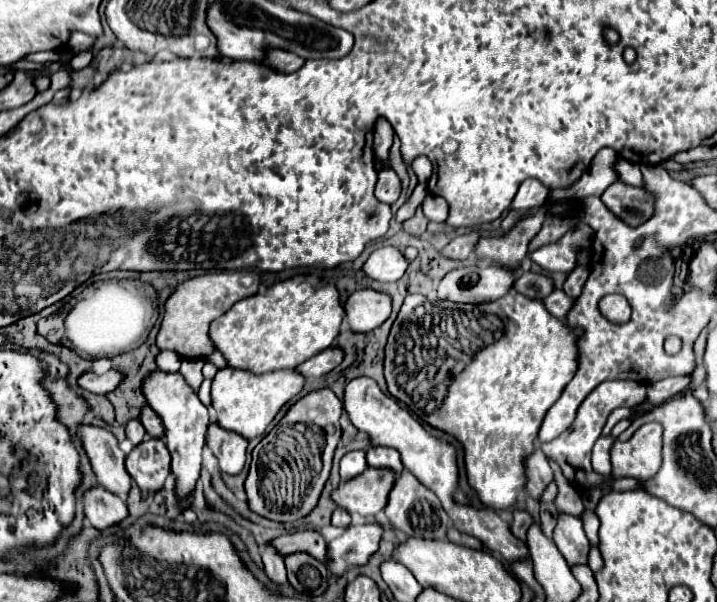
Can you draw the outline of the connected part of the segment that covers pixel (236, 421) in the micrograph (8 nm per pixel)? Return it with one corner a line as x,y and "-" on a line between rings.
226,367
220,369
212,381
212,405
218,413
218,423
224,429
232,429
246,439
254,439
266,431
278,411
296,397
306,383
306,377
296,369
268,371
268,373
252,373
244,369

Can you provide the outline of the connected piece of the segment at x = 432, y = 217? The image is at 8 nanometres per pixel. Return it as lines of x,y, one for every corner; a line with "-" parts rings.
429,193
422,203
422,209
429,221
445,222
448,218
449,207
441,196

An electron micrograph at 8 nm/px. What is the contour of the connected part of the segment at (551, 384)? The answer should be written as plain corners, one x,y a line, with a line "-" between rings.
510,291
502,299
496,299
490,303
480,303
480,305
466,305
466,303
452,303
452,301
428,301
422,295
410,295
410,297
406,297
406,301
392,325
392,331
390,331
390,337
386,343
384,373
386,373
388,391
392,393
392,397
396,397
398,401
404,401
426,423
454,435
462,443
468,483
478,491
478,497
482,499
482,503
486,503
494,509
508,509
514,505
518,489
524,489
522,461
534,449
534,439
538,437
538,429
540,429
540,423
542,423
546,411
558,401
562,389
572,381
572,377
578,371
580,353
578,353
576,341
578,341
576,331
572,327
568,327
568,323
564,323
562,319
550,315
548,309
544,307
544,301
530,299
518,291

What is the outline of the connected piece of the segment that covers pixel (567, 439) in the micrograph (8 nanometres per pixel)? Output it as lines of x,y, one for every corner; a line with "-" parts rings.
608,381
608,383
600,383
600,387
596,387
596,391
592,391
588,395
588,399
584,399
584,403
580,403
578,411
576,411
576,419
574,423
556,439
542,443
542,451
546,453
548,459
560,463
566,461
566,465
570,465
574,471
586,471
586,489
582,485
574,487
584,493
590,491
602,483
610,483
610,491
634,491
634,489
642,489
642,481
632,479
632,477
620,477
616,479
614,475
600,475
592,469
590,463
590,455
592,455
592,447
596,443
596,439
602,435
602,429
606,425
606,419
610,415
610,411
614,411
616,407
636,407
646,399
646,385
644,383
636,383
636,381

